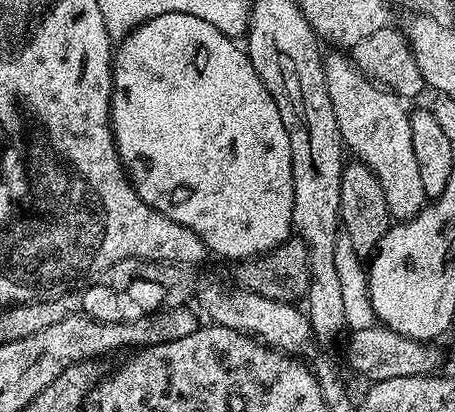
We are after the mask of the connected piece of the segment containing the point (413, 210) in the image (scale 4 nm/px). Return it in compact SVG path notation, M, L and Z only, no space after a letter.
M329 51L323 57L325 63L325 82L327 95L333 104L335 119L339 123L339 135L344 148L353 152L356 160L362 161L367 168L379 179L379 187L383 189L383 199L387 201L389 216L394 222L410 221L414 215L424 209L427 198L423 191L423 182L419 180L419 166L415 159L415 151L411 148L411 125L409 123L410 110L404 109L402 98L396 93L380 86L375 81L361 74L361 70L353 64L344 52Z

